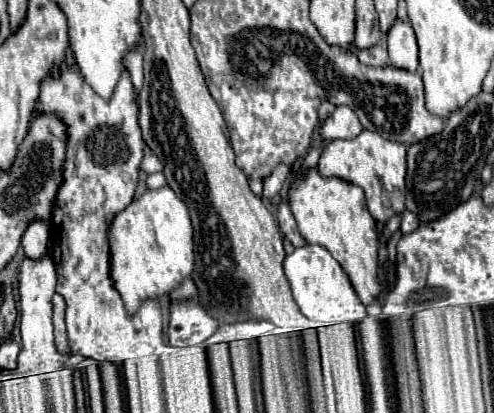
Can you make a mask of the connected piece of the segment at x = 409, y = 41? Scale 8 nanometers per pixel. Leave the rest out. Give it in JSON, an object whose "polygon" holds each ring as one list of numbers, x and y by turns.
{"polygon":[[396,19,388,31,388,53,390,63,398,69,418,71,418,45,414,29,408,21]]}

